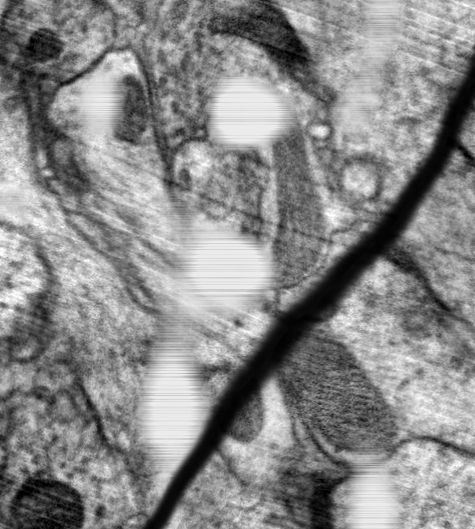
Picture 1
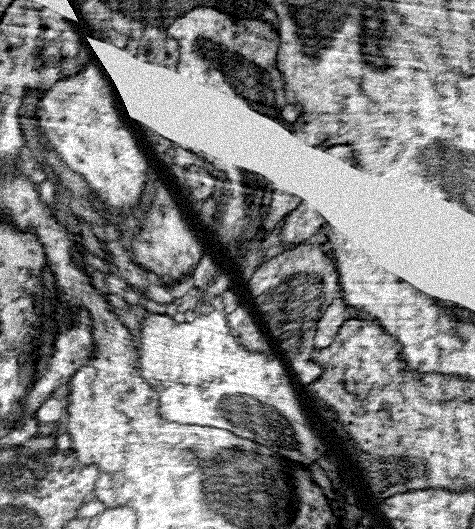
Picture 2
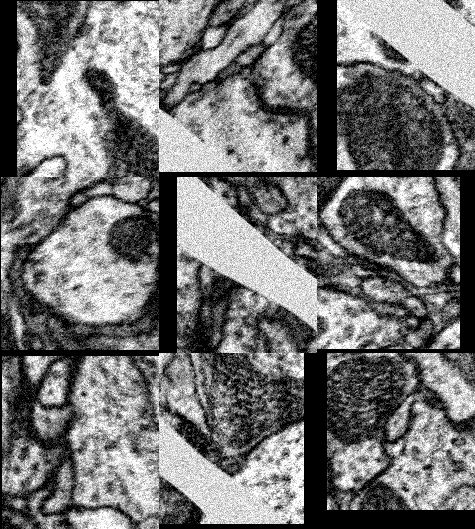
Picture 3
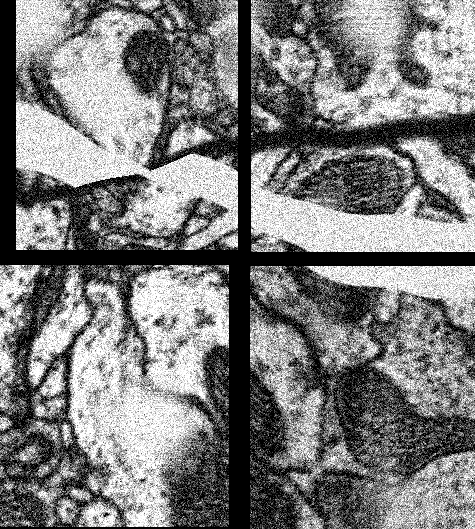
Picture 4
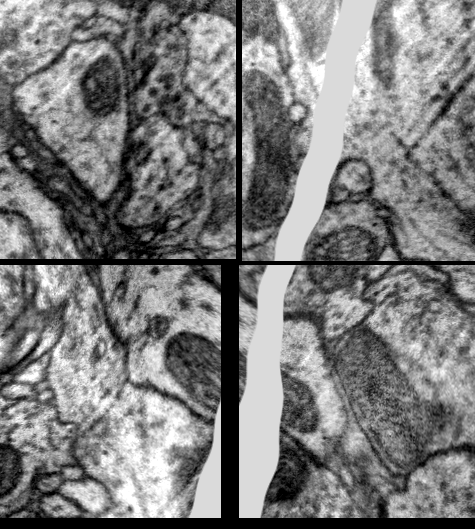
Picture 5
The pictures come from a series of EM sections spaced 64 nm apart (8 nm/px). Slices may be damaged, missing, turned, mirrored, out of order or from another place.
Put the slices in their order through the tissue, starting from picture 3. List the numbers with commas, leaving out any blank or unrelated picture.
3, 4, 2, 5, 1

